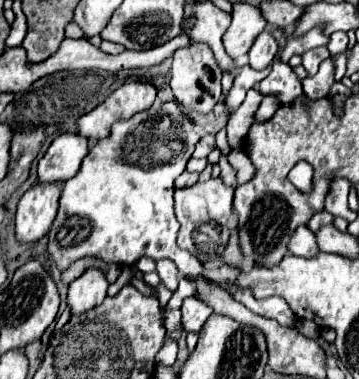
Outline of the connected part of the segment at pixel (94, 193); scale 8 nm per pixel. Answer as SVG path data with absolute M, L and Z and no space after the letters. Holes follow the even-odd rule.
M158 104L150 110L138 112L126 122L118 122L112 126L112 134L106 140L100 140L88 156L82 160L82 166L74 178L64 182L60 206L56 220L48 232L48 254L56 262L60 270L66 270L72 262L80 260L82 256L94 256L100 258L106 264L118 264L118 266L134 266L142 256L148 256L152 260L170 258L176 262L180 274L204 274L206 278L220 283L230 290L234 280L238 278L238 270L232 266L223 265L219 269L206 270L200 266L200 262L190 256L186 250L180 250L176 246L176 232L180 228L176 216L174 216L174 180L184 172L186 162L190 160L196 142L200 140L200 134L194 130L192 120L188 118L186 110L178 104ZM160 134L170 134L170 154L164 146Z

